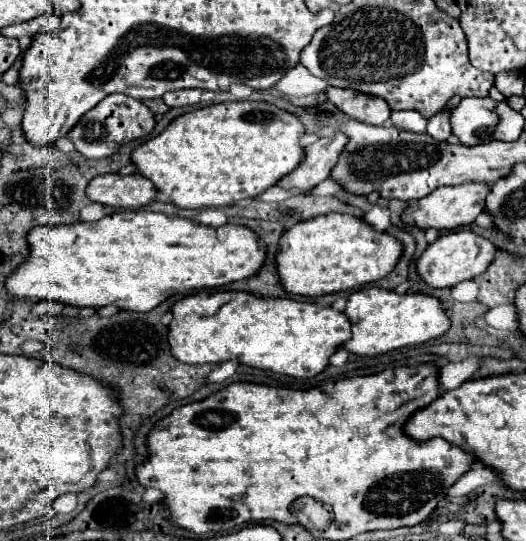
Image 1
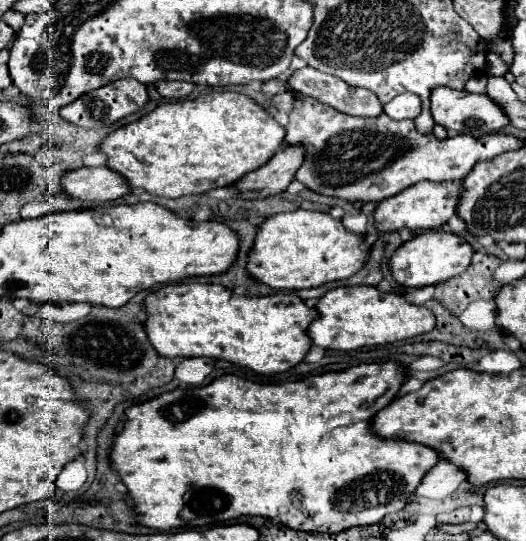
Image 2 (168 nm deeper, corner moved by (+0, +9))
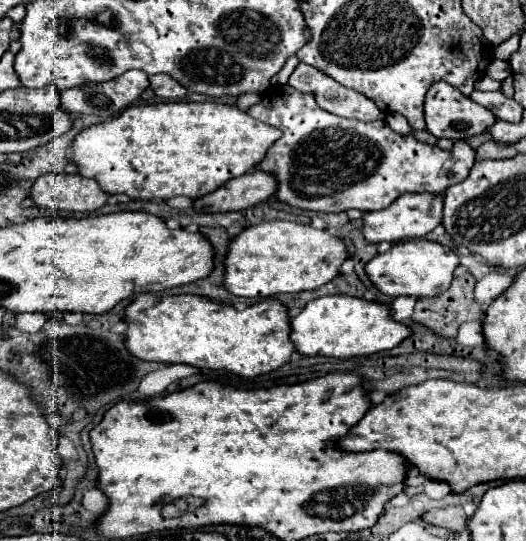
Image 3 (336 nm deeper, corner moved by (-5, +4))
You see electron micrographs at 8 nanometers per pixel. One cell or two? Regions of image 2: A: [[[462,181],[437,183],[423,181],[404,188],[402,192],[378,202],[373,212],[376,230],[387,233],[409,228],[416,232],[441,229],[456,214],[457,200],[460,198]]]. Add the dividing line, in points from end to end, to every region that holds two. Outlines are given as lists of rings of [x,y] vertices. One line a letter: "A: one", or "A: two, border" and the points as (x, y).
A: one

